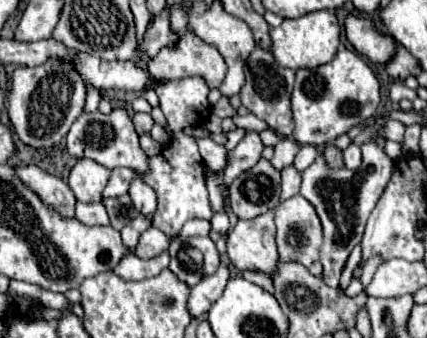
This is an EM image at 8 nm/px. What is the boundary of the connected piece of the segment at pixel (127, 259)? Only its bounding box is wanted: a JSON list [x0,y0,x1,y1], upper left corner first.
[114,253,170,281]

